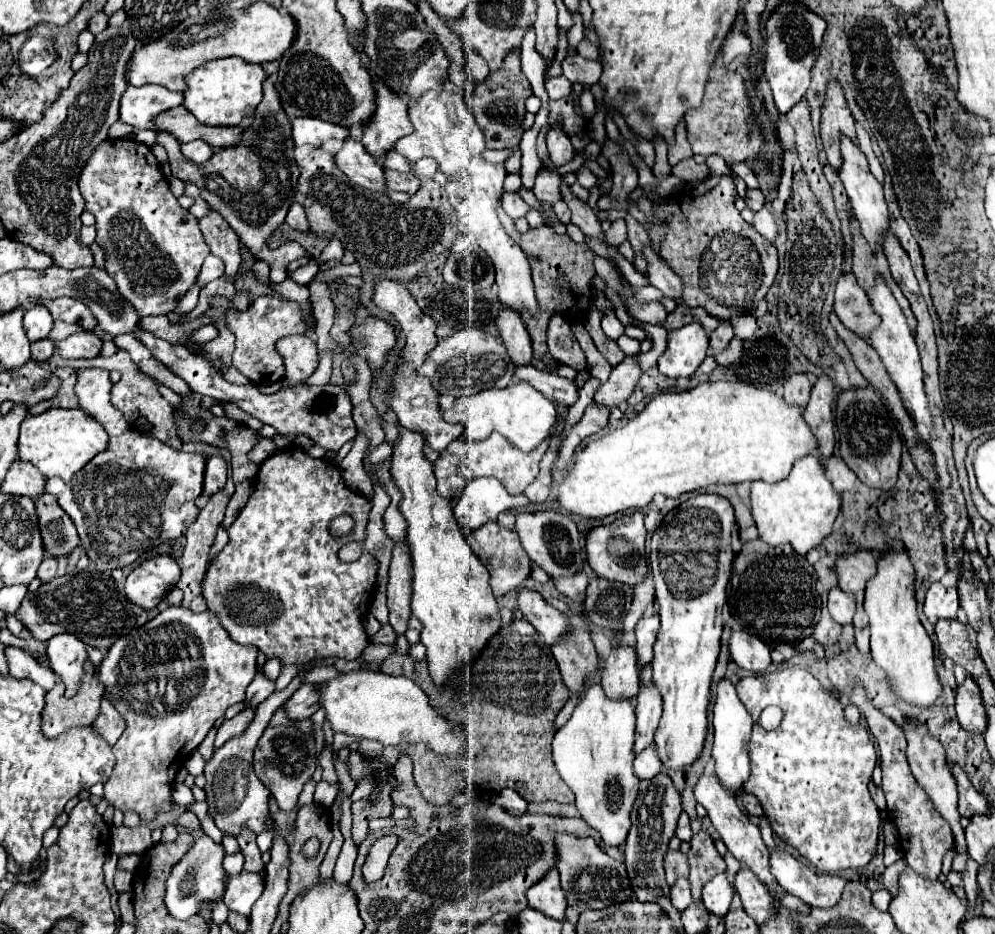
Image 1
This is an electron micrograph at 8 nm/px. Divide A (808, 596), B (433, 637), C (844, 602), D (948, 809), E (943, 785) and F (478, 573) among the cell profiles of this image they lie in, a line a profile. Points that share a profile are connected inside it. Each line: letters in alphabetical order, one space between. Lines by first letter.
A
B F
C
D E

